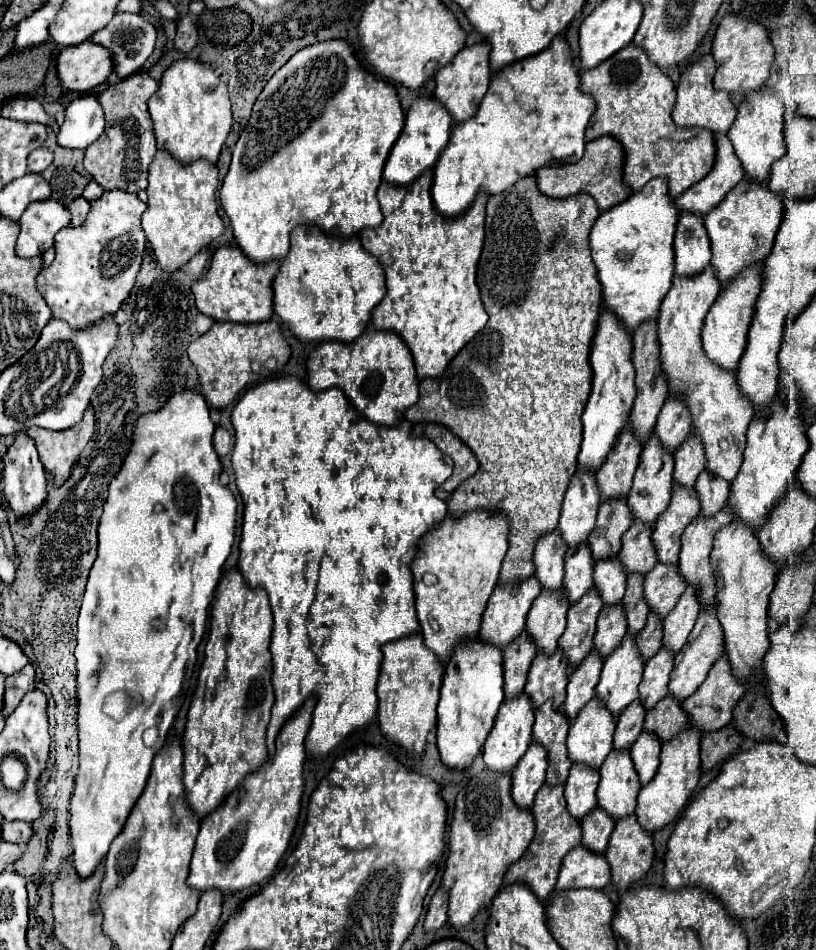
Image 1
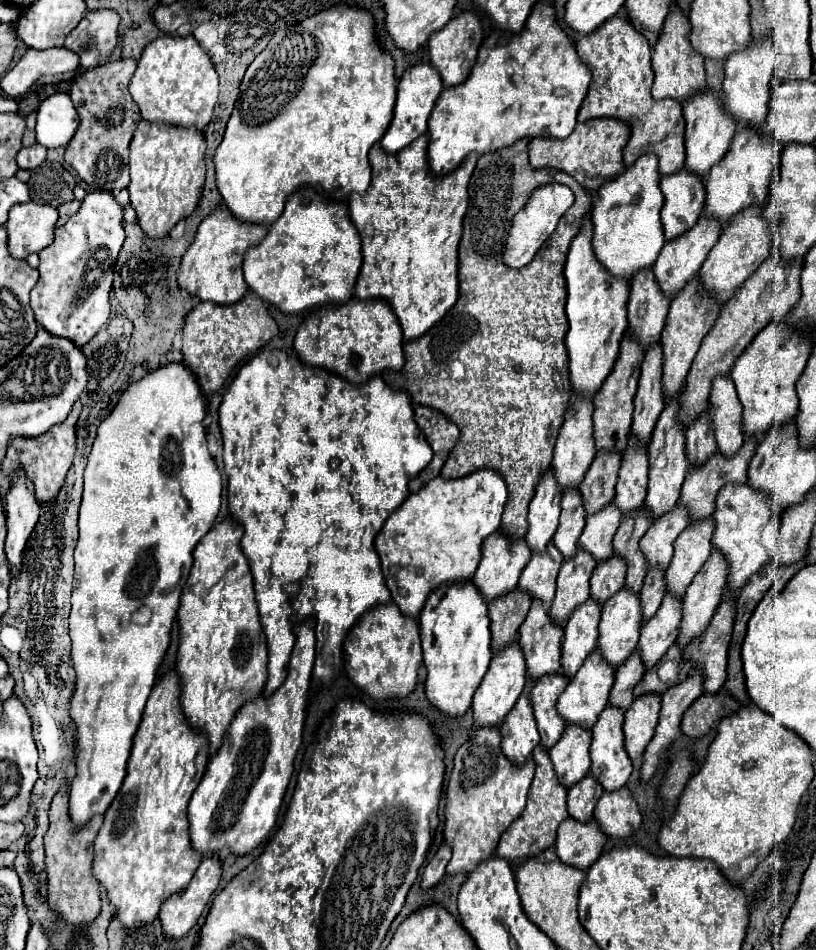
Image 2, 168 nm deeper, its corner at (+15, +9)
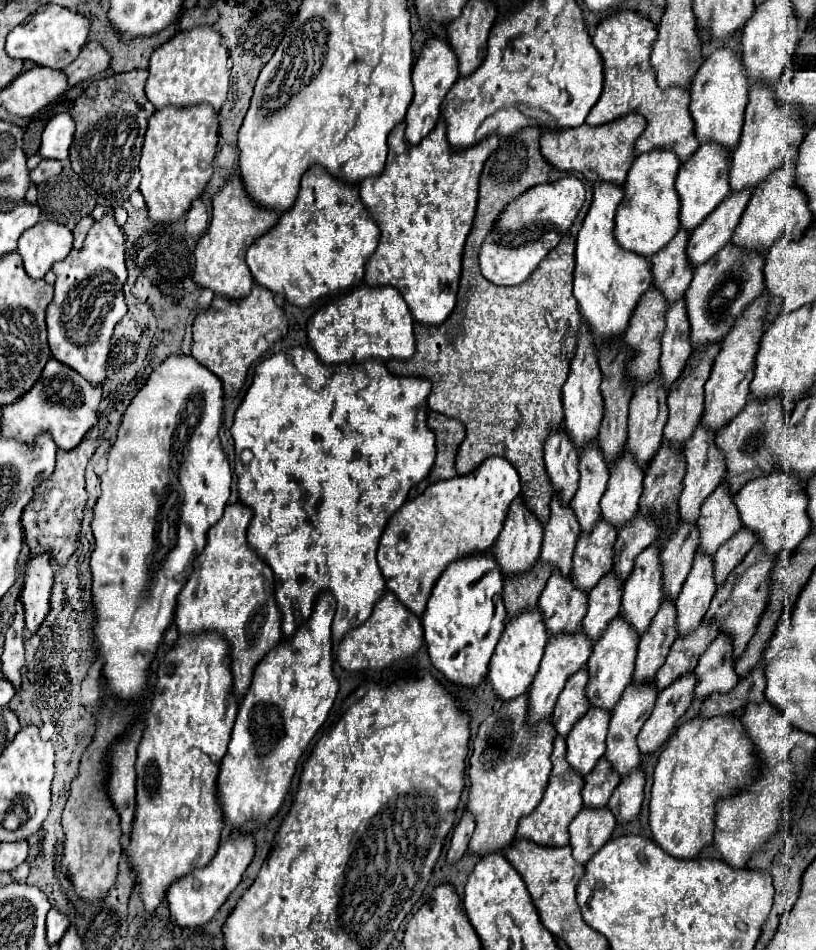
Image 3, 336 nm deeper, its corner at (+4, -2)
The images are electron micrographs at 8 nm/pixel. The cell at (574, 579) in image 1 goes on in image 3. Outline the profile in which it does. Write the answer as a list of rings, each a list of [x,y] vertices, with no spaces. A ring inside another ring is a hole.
[[[599,442],[591,444],[587,452],[579,452],[579,490],[571,500],[571,508],[575,510],[575,516],[581,524],[583,532],[591,532],[595,522],[599,520],[599,500],[607,488],[609,480],[609,468],[603,460],[603,454],[599,452]]]

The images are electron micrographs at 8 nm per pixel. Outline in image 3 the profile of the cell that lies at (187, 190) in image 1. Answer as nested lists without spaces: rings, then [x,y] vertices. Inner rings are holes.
[[[201,104],[199,108],[161,108],[161,110],[155,110],[153,116],[149,116],[141,162],[139,162],[139,168],[141,168],[139,190],[145,196],[145,204],[149,208],[149,216],[153,222],[161,222],[163,218],[167,218],[167,214],[169,214],[169,222],[175,222],[189,210],[191,202],[201,194],[201,188],[205,188],[213,172],[213,158],[217,152],[217,134],[219,134],[217,112],[209,104]]]

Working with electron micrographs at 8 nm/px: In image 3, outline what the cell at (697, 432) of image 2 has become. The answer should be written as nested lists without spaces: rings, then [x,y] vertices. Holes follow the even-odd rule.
[[[767,296],[755,298],[755,302],[747,304],[743,310],[743,316],[735,320],[735,328],[721,340],[721,350],[719,356],[715,356],[715,364],[711,368],[711,376],[705,384],[705,412],[703,412],[703,422],[709,430],[717,432],[723,428],[733,416],[737,416],[743,406],[747,404],[749,398],[749,384],[751,376],[755,374],[755,352],[759,350],[759,340],[765,334],[765,324],[763,324],[763,308],[767,308]]]

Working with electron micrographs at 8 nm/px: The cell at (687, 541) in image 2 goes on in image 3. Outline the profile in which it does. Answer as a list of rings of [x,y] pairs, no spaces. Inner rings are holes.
[[[723,482],[703,502],[697,524],[701,530],[701,542],[697,550],[707,554],[715,554],[717,548],[741,528],[733,496],[731,492],[723,492]]]

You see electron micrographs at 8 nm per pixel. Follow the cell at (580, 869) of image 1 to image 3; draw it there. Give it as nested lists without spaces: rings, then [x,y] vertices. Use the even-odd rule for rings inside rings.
[[[581,808],[569,824],[573,858],[587,864],[589,858],[611,838],[615,816],[609,808]]]

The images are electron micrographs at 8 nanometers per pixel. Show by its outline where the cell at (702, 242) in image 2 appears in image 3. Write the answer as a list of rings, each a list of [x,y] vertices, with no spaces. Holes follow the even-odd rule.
[[[751,190],[743,192],[731,192],[695,232],[691,232],[689,246],[687,246],[687,256],[693,266],[701,266],[709,258],[713,258],[733,236],[735,226],[741,220],[741,214],[751,198]]]

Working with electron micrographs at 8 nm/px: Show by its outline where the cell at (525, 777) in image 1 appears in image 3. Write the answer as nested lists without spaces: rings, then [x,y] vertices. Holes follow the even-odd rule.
[[[579,628],[577,632],[555,634],[555,636],[549,638],[543,660],[541,660],[541,666],[539,666],[539,672],[535,674],[535,680],[533,680],[531,690],[529,690],[529,722],[531,724],[551,716],[553,706],[557,702],[557,696],[565,686],[565,680],[587,664],[591,652],[593,652],[593,642],[587,638],[583,628]]]

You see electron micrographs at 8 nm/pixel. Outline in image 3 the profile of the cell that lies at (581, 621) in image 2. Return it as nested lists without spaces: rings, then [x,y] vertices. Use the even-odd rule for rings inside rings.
[[[615,570],[607,572],[607,576],[603,576],[603,580],[589,592],[589,610],[581,626],[593,642],[599,640],[607,624],[619,614],[621,596],[623,596],[623,584],[617,578]]]

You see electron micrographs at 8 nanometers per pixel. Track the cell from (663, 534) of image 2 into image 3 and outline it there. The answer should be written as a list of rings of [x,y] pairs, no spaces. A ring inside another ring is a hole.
[[[699,420],[695,432],[691,434],[691,438],[685,442],[685,458],[687,458],[687,474],[683,480],[683,492],[679,496],[679,514],[683,516],[685,522],[697,522],[699,518],[699,510],[703,500],[719,486],[721,478],[723,478],[723,452],[719,452],[719,448],[715,448],[715,432],[707,432],[707,428],[703,428],[703,422]]]

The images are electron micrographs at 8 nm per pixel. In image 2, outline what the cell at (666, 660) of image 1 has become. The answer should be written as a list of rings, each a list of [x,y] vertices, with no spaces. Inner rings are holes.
[[[664,597],[656,615],[642,625],[640,641],[638,641],[638,655],[644,663],[644,669],[654,669],[662,655],[674,645],[678,637],[678,623],[680,623],[680,601],[674,597]]]

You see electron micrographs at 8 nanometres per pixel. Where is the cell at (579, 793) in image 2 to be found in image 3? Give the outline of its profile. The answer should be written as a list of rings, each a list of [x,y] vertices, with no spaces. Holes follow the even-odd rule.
[[[605,756],[599,758],[599,764],[595,764],[593,772],[585,776],[585,788],[583,788],[585,806],[605,806],[619,780],[621,778],[611,768],[611,762]]]

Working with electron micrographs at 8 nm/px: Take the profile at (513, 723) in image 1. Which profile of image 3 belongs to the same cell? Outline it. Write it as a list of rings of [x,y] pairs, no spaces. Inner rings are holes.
[[[537,606],[535,610],[523,610],[517,612],[515,618],[509,618],[505,622],[503,636],[499,638],[499,646],[495,648],[495,656],[491,656],[489,664],[489,680],[493,684],[495,694],[507,702],[517,698],[519,694],[525,694],[539,670],[539,662],[543,658],[543,648],[547,644],[547,626],[543,622],[543,612]]]

